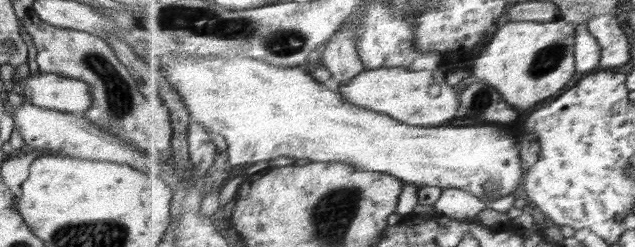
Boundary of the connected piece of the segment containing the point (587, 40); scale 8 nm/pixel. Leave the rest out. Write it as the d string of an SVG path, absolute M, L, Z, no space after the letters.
M589 23L577 25L577 68L579 72L593 72L601 64L603 47L596 36L589 30Z

